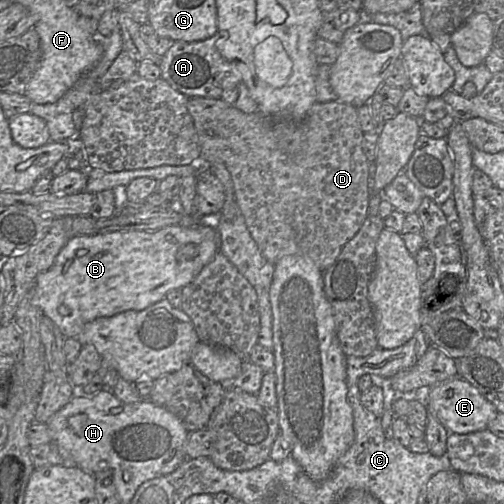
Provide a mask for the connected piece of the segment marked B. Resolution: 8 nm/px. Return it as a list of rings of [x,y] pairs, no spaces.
[[[202,223],[194,226],[169,225],[157,231],[129,231],[112,232],[100,235],[72,237],[68,243],[61,249],[57,255],[54,264],[47,270],[39,273],[35,278],[35,294],[32,298],[32,304],[38,307],[42,314],[49,317],[59,328],[65,338],[76,338],[84,326],[100,317],[111,317],[126,311],[142,311],[155,303],[166,298],[166,294],[173,289],[182,289],[199,274],[205,265],[207,265],[217,253],[221,253],[220,236],[216,229],[208,223]]]

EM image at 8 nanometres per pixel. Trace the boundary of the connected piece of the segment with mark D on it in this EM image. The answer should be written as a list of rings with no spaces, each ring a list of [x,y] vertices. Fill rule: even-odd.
[[[191,97],[188,99],[187,108],[192,116],[194,127],[199,139],[200,157],[208,163],[222,163],[230,173],[233,190],[237,205],[244,217],[247,229],[256,242],[262,255],[271,264],[275,264],[280,258],[287,255],[301,255],[309,258],[322,271],[326,271],[340,255],[343,247],[358,233],[364,221],[368,217],[370,201],[369,161],[362,150],[362,132],[359,122],[357,108],[351,104],[340,101],[318,103],[310,107],[302,121],[292,119],[272,119],[263,116],[259,112],[244,113],[234,105],[230,105],[220,98]]]

